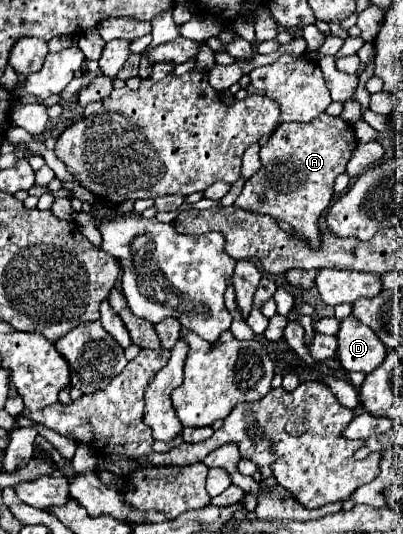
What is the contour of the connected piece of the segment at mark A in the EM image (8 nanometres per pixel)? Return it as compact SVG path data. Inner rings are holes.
M326 112L310 122L280 124L260 148L262 166L250 180L246 180L234 206L288 222L298 236L306 238L311 248L316 249L320 246L318 219L332 200L336 176L346 170L356 146L358 140L354 126Z

